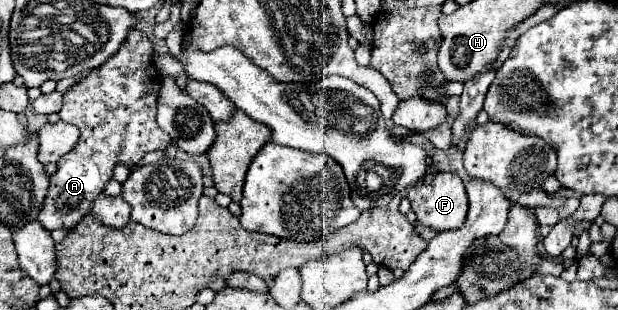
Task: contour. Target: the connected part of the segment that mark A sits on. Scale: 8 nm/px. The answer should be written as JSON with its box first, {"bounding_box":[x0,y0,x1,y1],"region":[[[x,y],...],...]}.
{"bounding_box":[38,28,172,230],"region":[[[134,28],[118,54],[112,54],[98,70],[92,70],[66,90],[64,106],[58,114],[62,122],[74,124],[80,130],[80,138],[74,150],[58,160],[58,170],[50,176],[50,188],[38,214],[38,222],[46,230],[72,230],[90,214],[94,198],[104,190],[118,164],[134,168],[144,154],[166,150],[172,140],[156,124],[160,82],[162,76],[152,62],[152,42],[144,32]]]}

